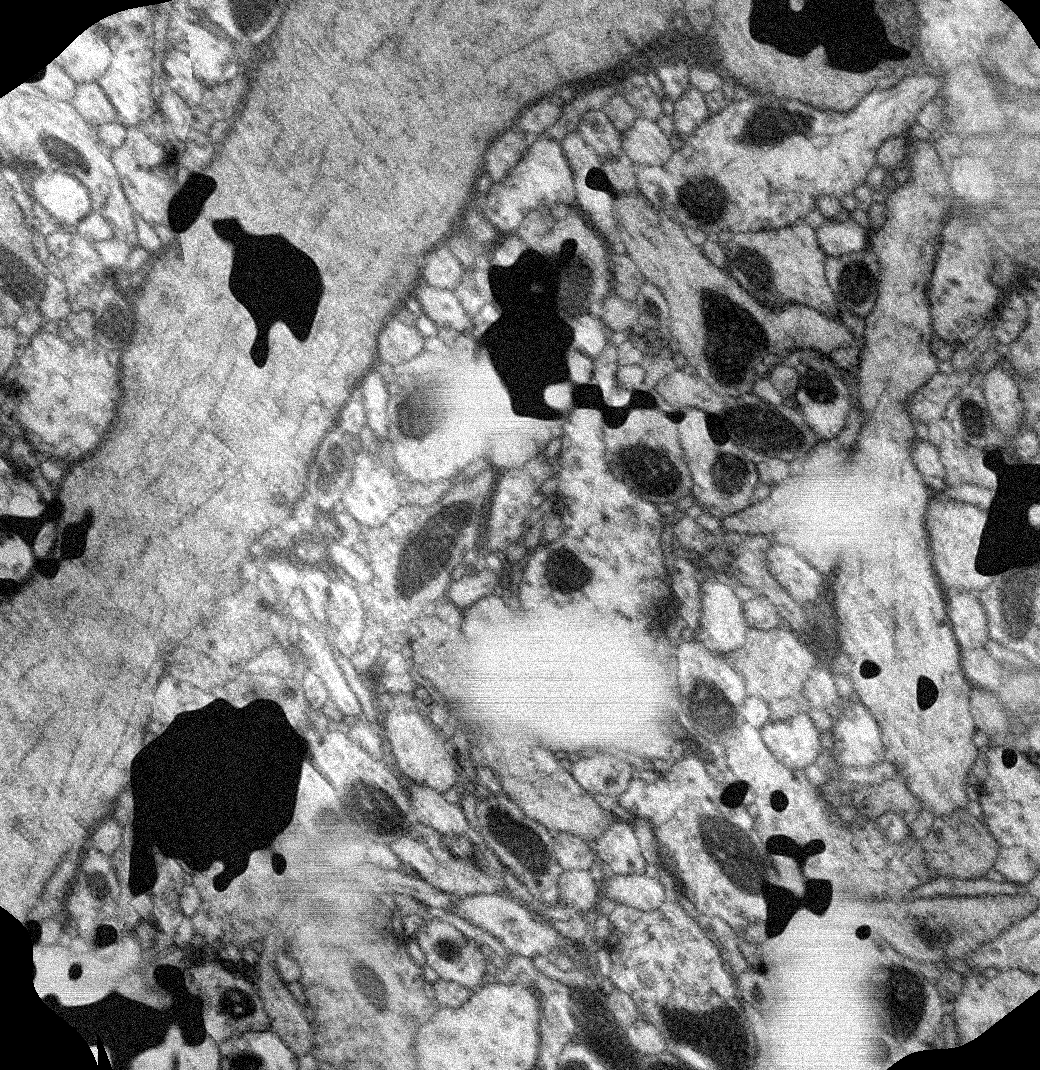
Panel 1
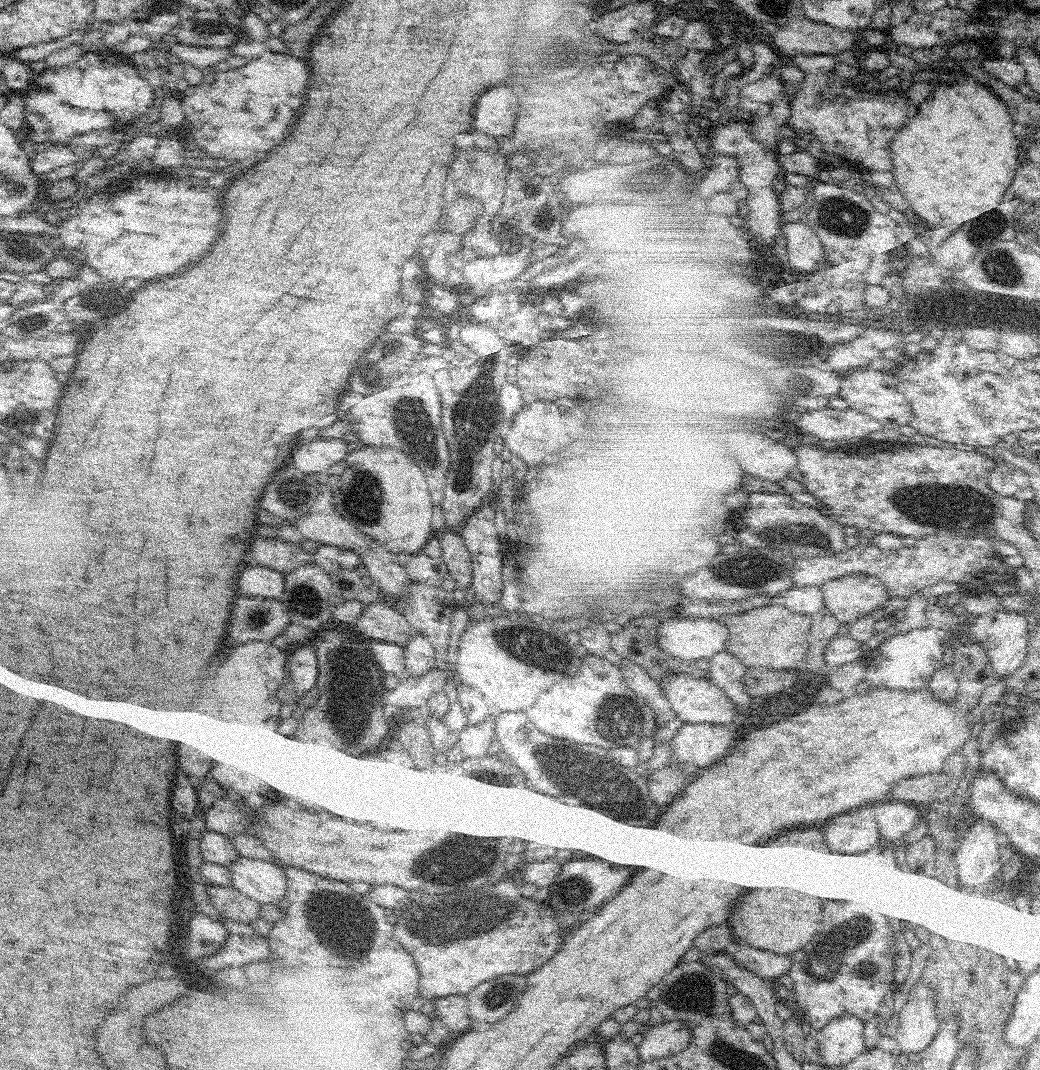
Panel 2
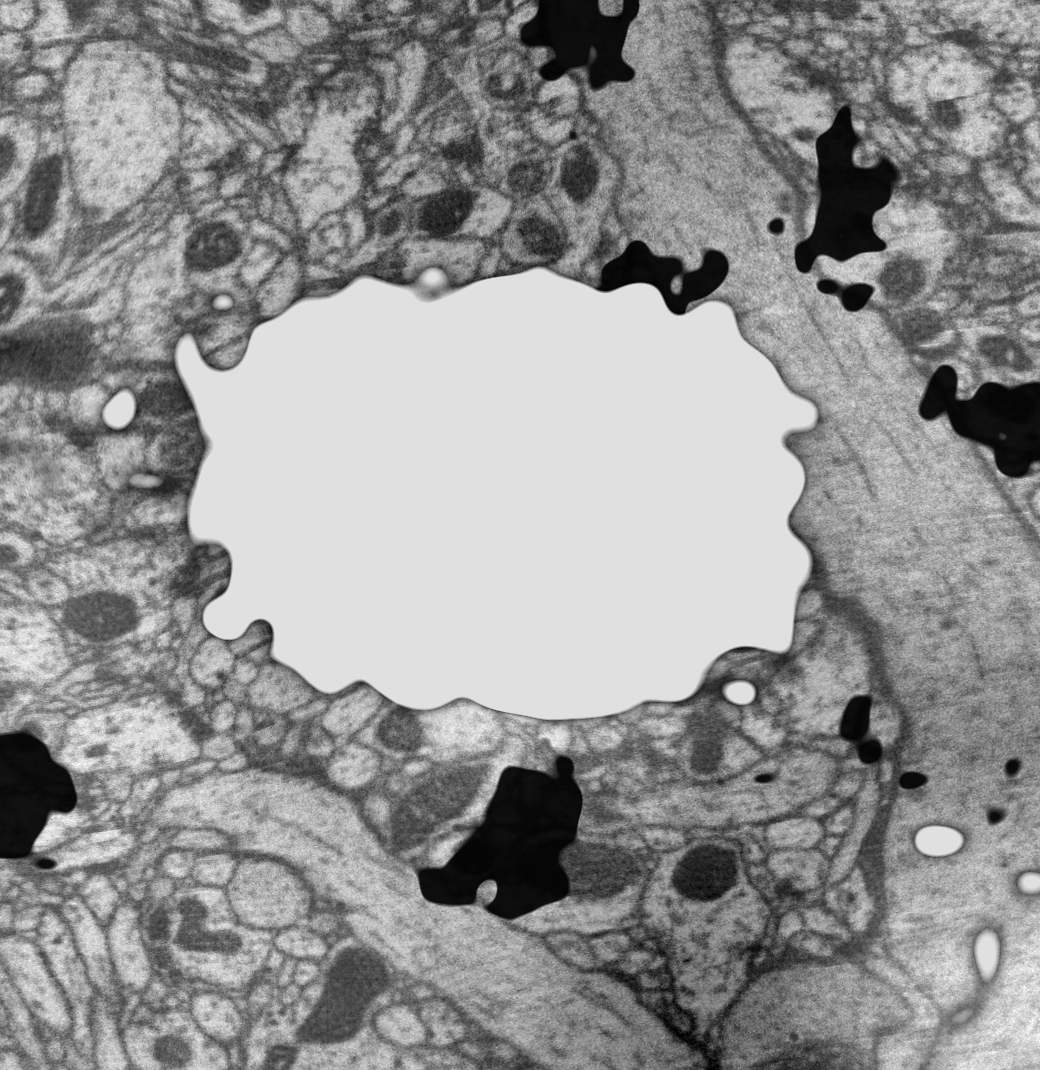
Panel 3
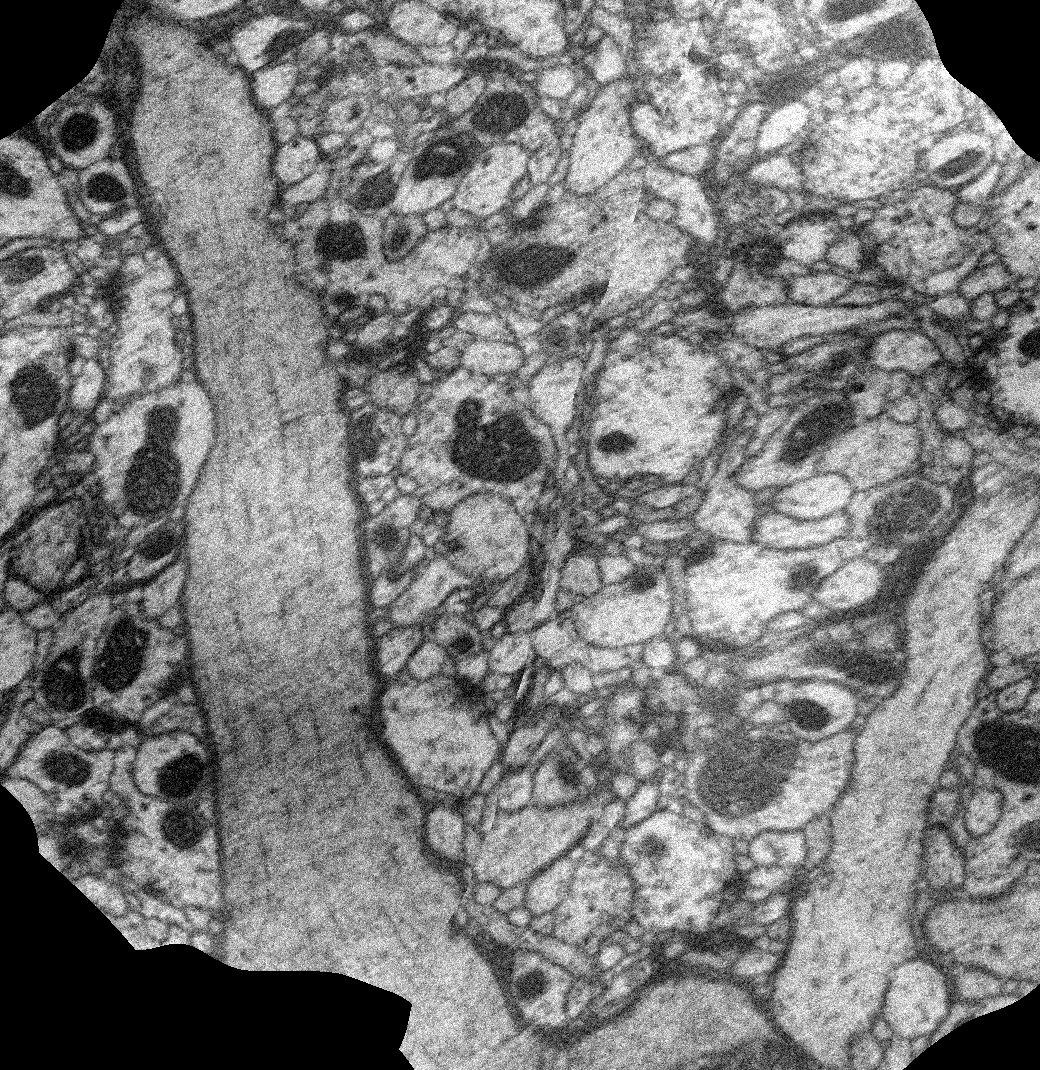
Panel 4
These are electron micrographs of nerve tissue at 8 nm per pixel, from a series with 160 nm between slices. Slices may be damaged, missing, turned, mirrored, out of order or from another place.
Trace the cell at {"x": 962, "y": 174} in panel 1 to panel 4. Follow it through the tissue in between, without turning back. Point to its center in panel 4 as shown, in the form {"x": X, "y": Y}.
{"x": 917, "y": 999}

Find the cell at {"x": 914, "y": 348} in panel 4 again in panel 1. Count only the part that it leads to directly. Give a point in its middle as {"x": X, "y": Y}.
{"x": 795, "y": 740}

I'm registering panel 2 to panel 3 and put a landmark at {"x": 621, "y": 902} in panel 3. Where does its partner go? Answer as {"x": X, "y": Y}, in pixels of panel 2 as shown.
{"x": 432, "y": 962}

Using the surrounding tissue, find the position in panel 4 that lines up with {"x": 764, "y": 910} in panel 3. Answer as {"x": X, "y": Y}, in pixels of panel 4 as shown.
{"x": 633, "y": 920}

